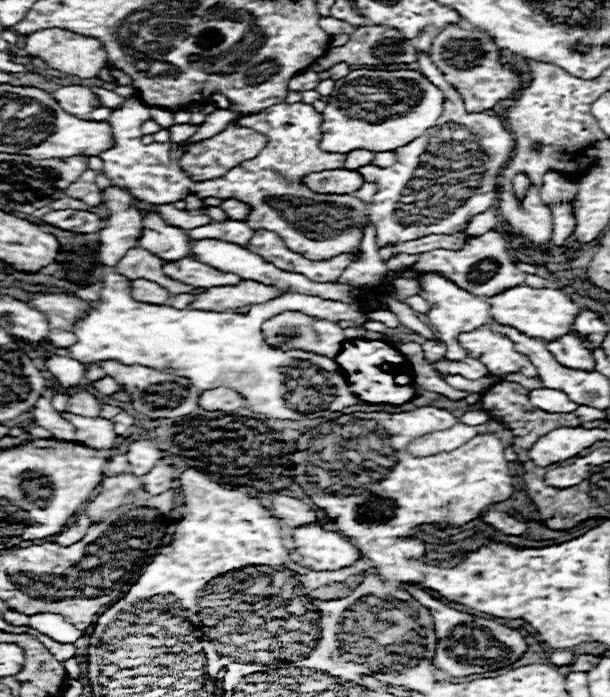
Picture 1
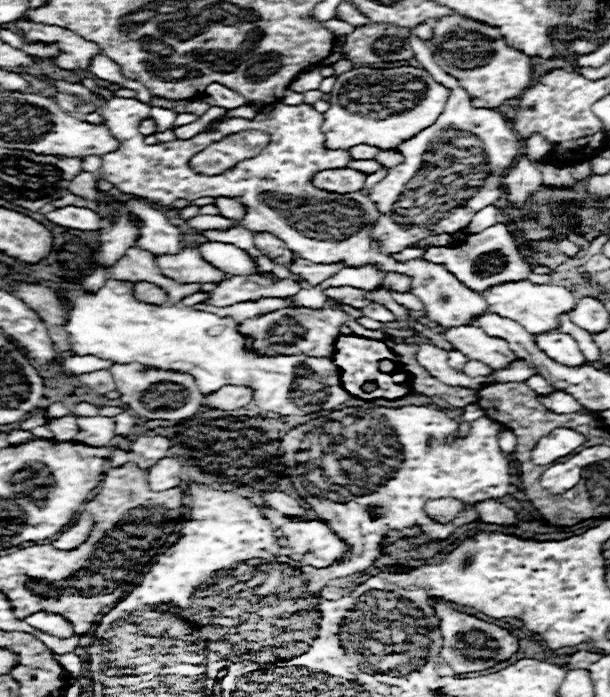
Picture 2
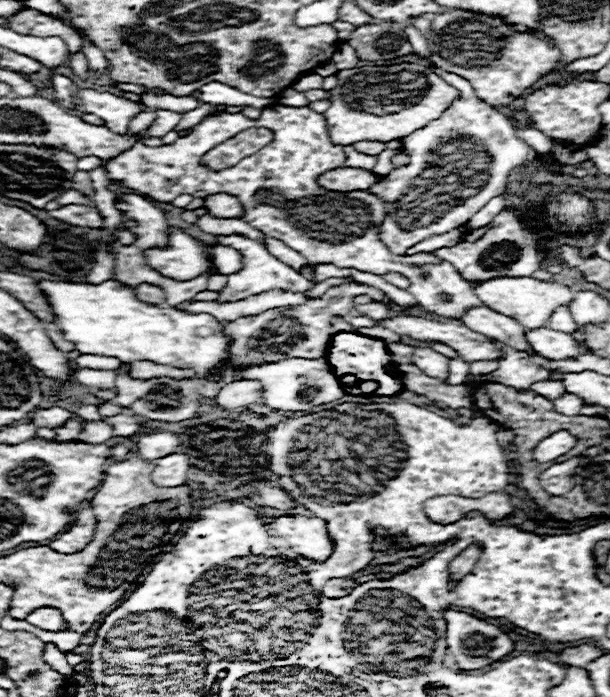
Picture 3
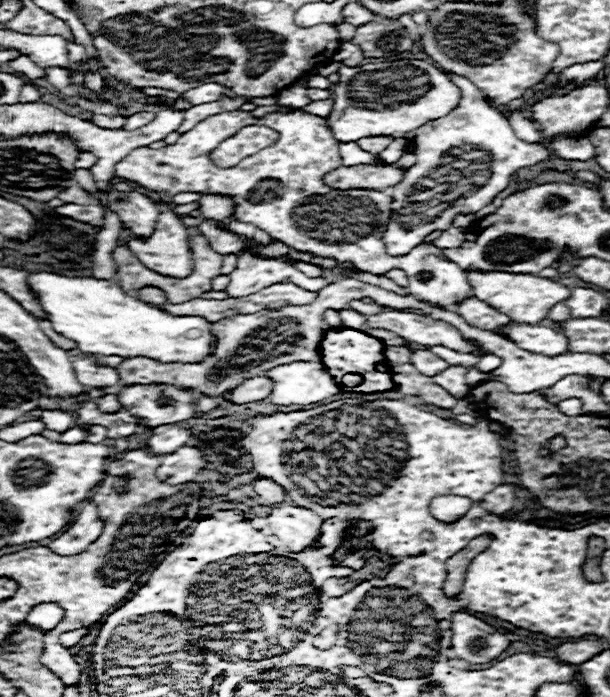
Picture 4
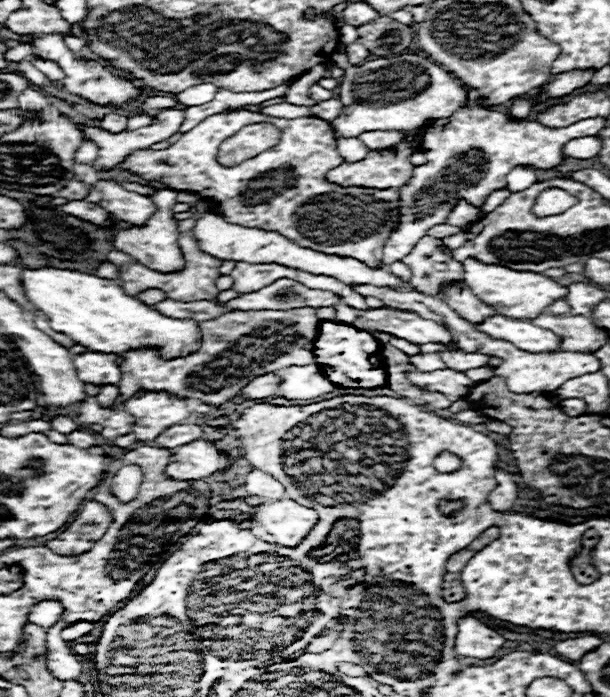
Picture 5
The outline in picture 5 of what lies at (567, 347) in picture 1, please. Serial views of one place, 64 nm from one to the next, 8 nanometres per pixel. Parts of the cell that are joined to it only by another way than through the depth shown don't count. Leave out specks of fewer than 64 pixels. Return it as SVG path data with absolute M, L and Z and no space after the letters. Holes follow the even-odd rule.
M496 314L476 324L476 330L488 336L496 336L496 340L508 340L516 348L526 350L530 354L560 350L558 336L554 336L550 330L530 324L528 320L514 320L514 318Z

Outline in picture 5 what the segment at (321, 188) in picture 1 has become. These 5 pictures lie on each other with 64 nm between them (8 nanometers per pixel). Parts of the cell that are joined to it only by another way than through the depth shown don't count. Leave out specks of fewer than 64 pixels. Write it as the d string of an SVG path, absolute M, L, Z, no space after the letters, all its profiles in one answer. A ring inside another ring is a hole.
M416 128L406 134L402 142L398 142L394 148L384 150L370 150L364 160L358 162L342 162L340 166L332 168L328 172L328 180L340 184L340 186L364 186L364 188L402 188L412 178L412 162L410 156L416 152L416 148L422 144L422 128Z

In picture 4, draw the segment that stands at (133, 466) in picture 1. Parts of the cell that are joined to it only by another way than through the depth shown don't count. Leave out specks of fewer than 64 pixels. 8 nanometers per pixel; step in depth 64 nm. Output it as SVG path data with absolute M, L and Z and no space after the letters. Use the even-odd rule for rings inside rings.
M168 426L166 430L150 436L148 450L160 452L160 454L172 454L172 452L176 452L176 448L188 444L190 438L192 438L190 430L180 428L180 426Z

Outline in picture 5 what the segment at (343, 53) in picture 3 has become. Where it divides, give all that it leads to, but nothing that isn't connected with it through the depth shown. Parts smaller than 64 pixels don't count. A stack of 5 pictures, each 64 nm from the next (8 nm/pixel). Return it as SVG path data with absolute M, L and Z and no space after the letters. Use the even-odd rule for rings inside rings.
M358 42L348 44L348 46L346 46L346 54L348 54L348 60L350 60L350 64L352 64L352 66L364 64L364 62L366 62L366 58L370 56L368 48L366 48L366 46L362 46L362 44L358 44Z

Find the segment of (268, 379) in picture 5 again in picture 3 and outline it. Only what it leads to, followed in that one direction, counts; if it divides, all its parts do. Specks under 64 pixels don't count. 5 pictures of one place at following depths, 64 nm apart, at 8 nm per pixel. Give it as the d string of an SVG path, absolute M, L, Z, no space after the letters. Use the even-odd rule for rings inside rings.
M240 380L226 384L218 396L216 404L224 408L238 408L238 406L248 406L254 404L262 398L262 384L258 380Z

